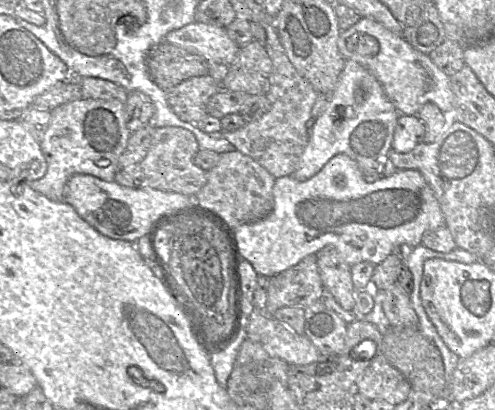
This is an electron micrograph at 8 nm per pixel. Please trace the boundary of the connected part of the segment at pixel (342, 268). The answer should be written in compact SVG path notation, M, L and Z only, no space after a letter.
M331 245L322 248L316 254L316 260L324 289L333 295L344 310L352 312L357 290L353 286L351 266Z

